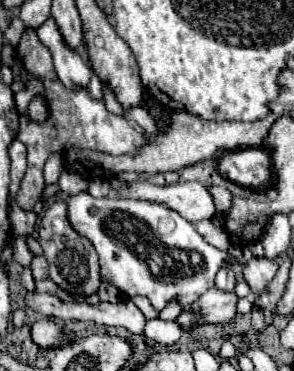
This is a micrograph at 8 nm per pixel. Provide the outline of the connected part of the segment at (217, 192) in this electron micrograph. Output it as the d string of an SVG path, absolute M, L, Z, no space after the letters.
M210 185L208 187L212 199L214 199L214 207L216 207L216 217L222 219L226 215L226 211L230 211L230 199L232 199L232 193L224 187L216 187L216 185Z

